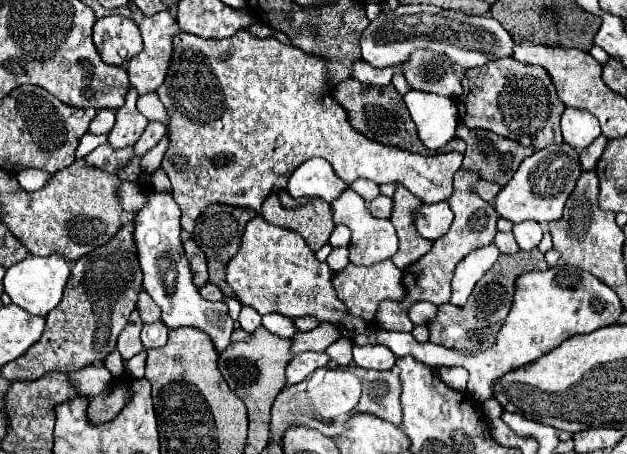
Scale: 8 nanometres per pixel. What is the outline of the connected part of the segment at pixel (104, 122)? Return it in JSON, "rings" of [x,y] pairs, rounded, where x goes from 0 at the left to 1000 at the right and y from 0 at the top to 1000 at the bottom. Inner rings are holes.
{"rings":[[[163,240],[156,244],[153,262],[144,271],[144,293],[150,297],[163,297],[163,293],[175,293],[175,284],[182,280],[182,244],[179,240]]]}

